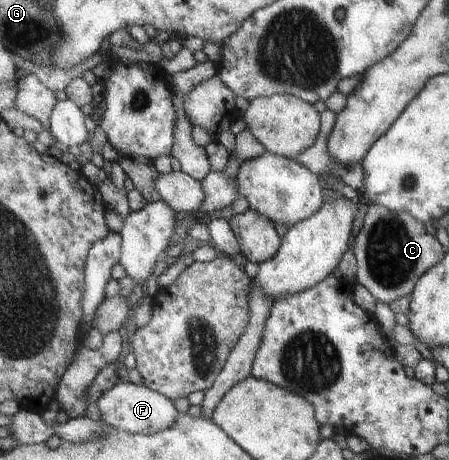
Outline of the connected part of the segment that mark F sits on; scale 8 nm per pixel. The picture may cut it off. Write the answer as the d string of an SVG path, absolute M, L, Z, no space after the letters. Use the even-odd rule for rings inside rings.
M119 382L112 389L103 393L96 404L106 423L132 433L151 435L151 433L169 429L177 423L177 417L179 417L179 409L169 397L144 385L134 385L130 382Z

